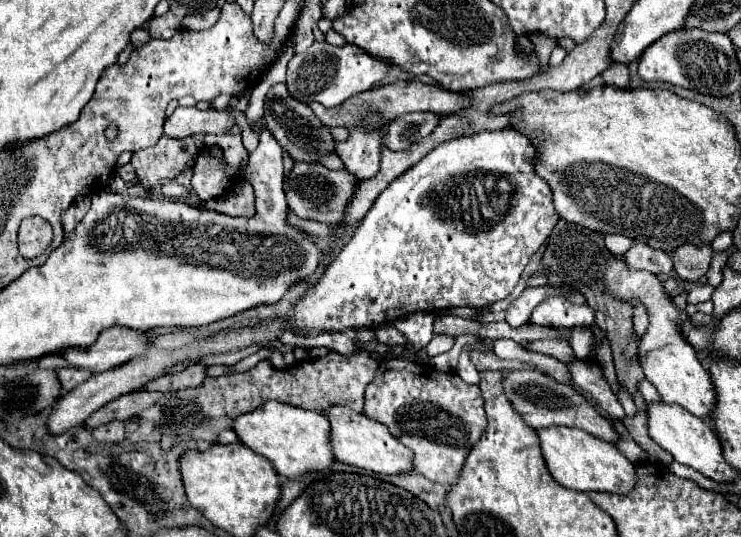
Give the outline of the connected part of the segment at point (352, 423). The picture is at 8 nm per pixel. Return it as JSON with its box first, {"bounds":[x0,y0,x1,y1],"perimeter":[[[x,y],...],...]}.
{"bounds":[327,407,415,475],"perimeter":[[[331,407],[327,417],[331,421],[331,447],[335,451],[337,461],[365,469],[365,471],[383,473],[383,475],[399,475],[399,473],[415,471],[413,453],[403,443],[399,443],[389,433],[389,429],[379,421],[373,421],[367,415],[355,413],[349,407]]]}

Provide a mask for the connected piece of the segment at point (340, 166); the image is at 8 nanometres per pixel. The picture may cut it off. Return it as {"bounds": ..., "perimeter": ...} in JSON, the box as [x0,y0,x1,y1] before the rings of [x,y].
{"bounds":[317,153,346,170],"perimeter":[[[319,153],[319,155],[317,155],[317,161],[328,169],[346,170],[343,162],[340,161],[340,158],[334,153]]]}

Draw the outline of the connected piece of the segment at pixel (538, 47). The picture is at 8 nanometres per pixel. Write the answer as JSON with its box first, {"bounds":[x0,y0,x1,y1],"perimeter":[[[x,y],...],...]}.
{"bounds":[527,33,558,71],"perimeter":[[[530,33],[527,37],[534,45],[535,52],[541,63],[541,71],[544,71],[546,69],[545,66],[548,65],[550,55],[558,42],[556,39],[539,33]]]}

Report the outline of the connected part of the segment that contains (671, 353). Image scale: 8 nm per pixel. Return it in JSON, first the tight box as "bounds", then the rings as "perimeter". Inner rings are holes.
{"bounds":[607,257,717,417],"perimeter":[[[613,257],[607,265],[607,291],[617,295],[619,299],[627,299],[631,305],[643,303],[649,311],[649,327],[645,335],[639,341],[639,363],[643,367],[645,377],[657,387],[661,399],[665,403],[683,405],[691,415],[699,417],[711,417],[717,395],[715,385],[711,381],[709,371],[699,363],[695,349],[683,339],[679,331],[679,313],[677,307],[671,303],[671,299],[663,293],[663,285],[657,275],[643,273],[643,271],[629,271],[625,267],[625,261],[621,257]]]}

